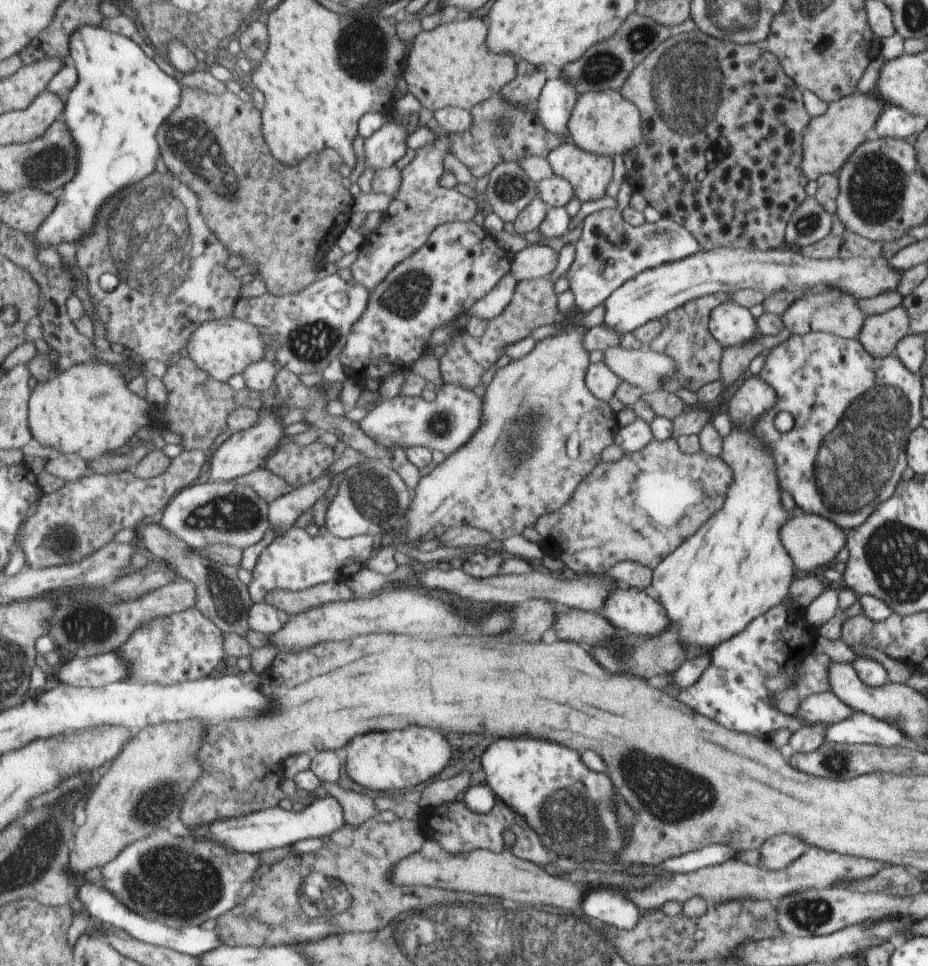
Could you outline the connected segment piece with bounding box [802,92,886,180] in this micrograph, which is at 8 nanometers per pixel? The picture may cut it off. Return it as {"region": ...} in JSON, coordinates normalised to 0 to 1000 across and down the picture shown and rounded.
{"region":[[[918,96],[893,107],[892,114],[872,126],[866,137],[865,179],[871,186],[880,186],[886,180],[904,179],[916,161],[931,149],[938,135],[944,133],[955,108],[943,96]]]}

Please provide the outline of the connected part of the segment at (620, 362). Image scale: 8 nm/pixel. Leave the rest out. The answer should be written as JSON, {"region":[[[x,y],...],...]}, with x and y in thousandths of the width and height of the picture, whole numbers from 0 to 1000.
{"region":[[[655,359],[651,364],[651,375],[655,381],[669,393],[675,393],[694,406],[711,404],[710,400],[716,391],[726,390],[726,372],[720,366],[704,362],[703,359]]]}

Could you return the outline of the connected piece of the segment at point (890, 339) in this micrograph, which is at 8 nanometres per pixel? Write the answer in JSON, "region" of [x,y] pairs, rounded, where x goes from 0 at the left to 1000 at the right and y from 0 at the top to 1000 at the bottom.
{"region":[[[970,315],[950,325],[934,327],[925,351],[939,367],[957,370],[981,345],[980,324]]]}

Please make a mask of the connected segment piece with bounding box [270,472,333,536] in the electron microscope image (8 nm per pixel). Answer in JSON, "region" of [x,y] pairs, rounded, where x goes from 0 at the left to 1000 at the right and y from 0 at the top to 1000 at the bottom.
{"region":[[[352,489],[346,496],[321,504],[311,512],[292,521],[292,541],[300,555],[307,554],[323,538],[328,530],[338,526],[341,520],[347,518],[356,509],[358,494]]]}

